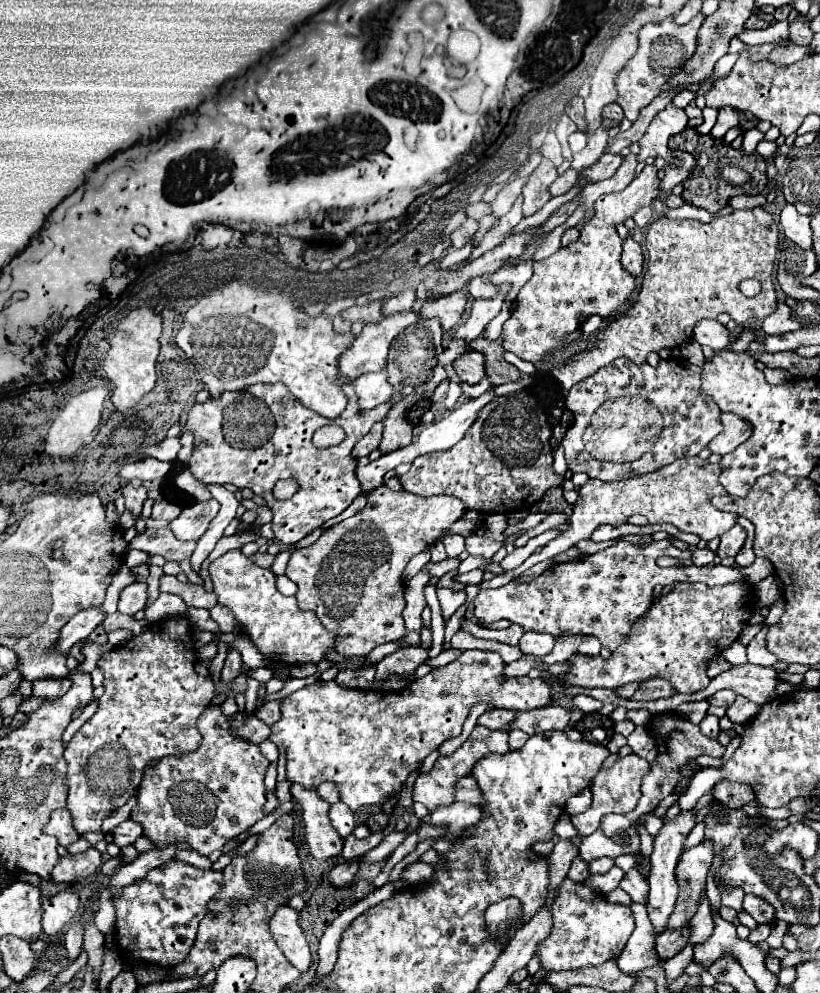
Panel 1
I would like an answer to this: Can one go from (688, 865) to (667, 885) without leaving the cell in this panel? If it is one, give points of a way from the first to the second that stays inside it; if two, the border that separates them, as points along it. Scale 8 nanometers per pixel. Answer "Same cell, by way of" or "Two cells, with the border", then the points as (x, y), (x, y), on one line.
Two cells, with the border (665, 932), (667, 920), (675, 909), (675, 902), (679, 893), (678, 880), (675, 878), (675, 868), (684, 852)

